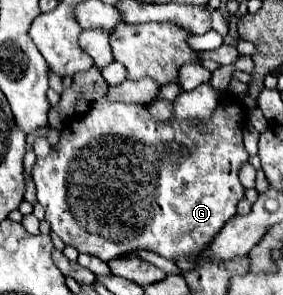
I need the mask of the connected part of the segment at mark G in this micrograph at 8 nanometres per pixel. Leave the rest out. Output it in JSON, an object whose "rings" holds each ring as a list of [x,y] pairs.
{"rings":[[[101,97],[99,101],[93,101],[89,105],[89,111],[83,113],[83,117],[79,115],[61,131],[59,143],[51,147],[51,153],[47,157],[39,157],[35,167],[33,167],[33,181],[37,185],[37,199],[45,207],[45,219],[51,223],[51,229],[63,239],[65,245],[73,245],[79,253],[89,253],[89,255],[95,255],[103,261],[111,261],[115,257],[123,257],[123,255],[129,255],[129,253],[141,251],[141,249],[153,251],[153,253],[161,255],[169,261],[177,261],[177,259],[195,261],[201,255],[205,255],[205,251],[209,249],[215,235],[237,213],[237,203],[245,195],[245,189],[237,177],[239,167],[249,159],[249,153],[243,147],[243,123],[245,123],[245,109],[243,109],[243,105],[237,103],[236,99],[219,103],[217,109],[213,111],[213,115],[203,125],[193,125],[187,121],[181,123],[179,119],[157,121],[149,113],[147,105],[141,105],[141,103],[129,103],[127,105],[121,101],[111,101],[109,97]]]}

